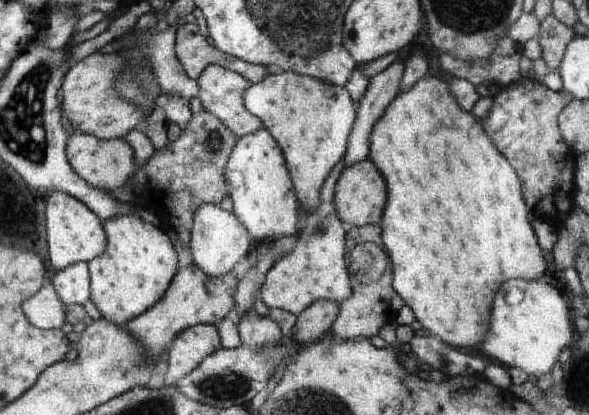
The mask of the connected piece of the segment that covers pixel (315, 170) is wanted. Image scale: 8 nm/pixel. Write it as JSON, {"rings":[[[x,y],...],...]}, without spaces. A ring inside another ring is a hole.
{"rings":[[[292,71],[268,74],[260,82],[250,85],[243,96],[243,103],[248,112],[263,122],[263,127],[271,131],[274,140],[281,148],[292,179],[299,208],[302,212],[312,212],[319,203],[319,194],[326,177],[337,162],[346,154],[348,142],[356,115],[356,103],[348,91],[335,84],[326,84],[320,79],[301,75]]]}

